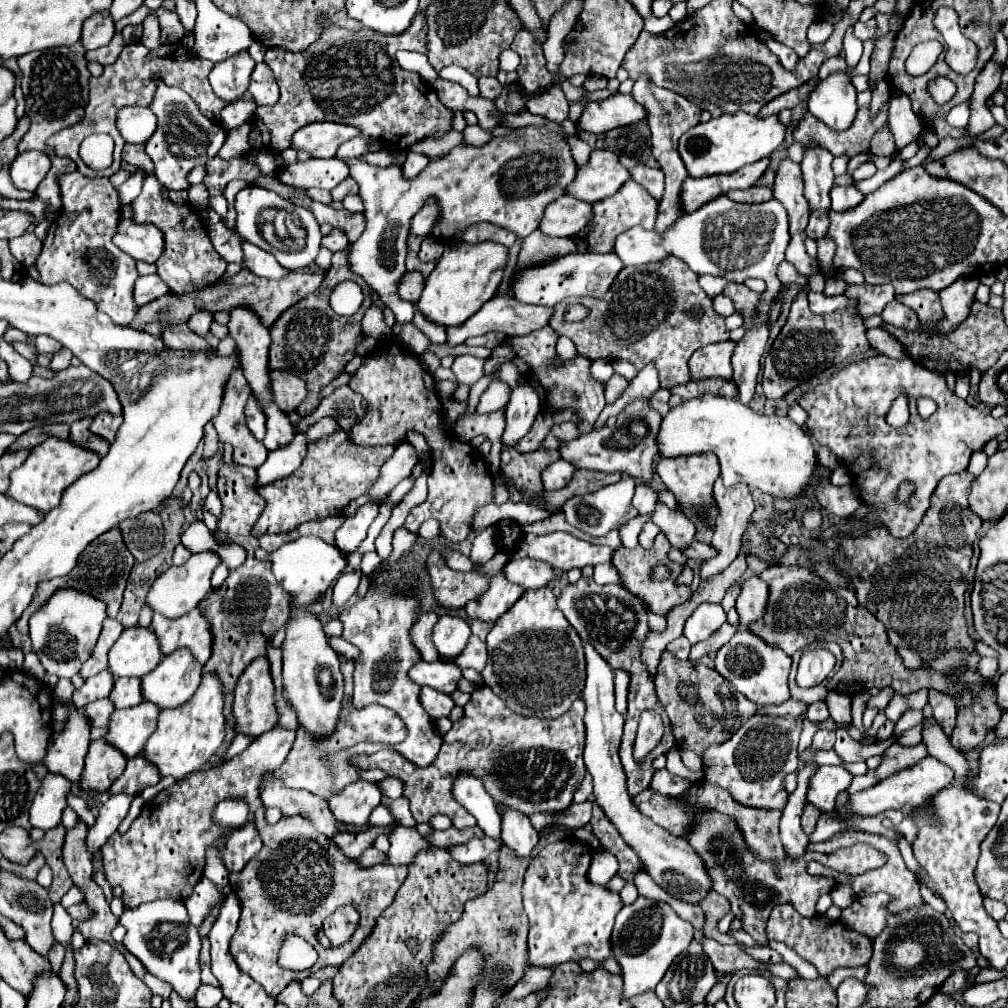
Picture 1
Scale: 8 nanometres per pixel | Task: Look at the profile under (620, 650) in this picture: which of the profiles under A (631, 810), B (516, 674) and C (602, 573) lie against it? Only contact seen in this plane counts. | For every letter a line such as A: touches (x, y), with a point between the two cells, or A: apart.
A: touches (620, 758)
B: touches (568, 621)
C: touches (604, 583)

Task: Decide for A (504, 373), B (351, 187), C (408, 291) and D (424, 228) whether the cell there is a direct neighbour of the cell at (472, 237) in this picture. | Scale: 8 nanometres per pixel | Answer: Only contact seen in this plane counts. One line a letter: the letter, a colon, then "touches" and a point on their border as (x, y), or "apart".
A: apart
B: apart
C: apart
D: apart

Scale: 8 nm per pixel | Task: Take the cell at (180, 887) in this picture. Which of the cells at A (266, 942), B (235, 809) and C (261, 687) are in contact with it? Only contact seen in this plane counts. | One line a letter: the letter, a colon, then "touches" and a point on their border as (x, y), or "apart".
A: touches (253, 857)
B: touches (226, 825)
C: touches (265, 731)

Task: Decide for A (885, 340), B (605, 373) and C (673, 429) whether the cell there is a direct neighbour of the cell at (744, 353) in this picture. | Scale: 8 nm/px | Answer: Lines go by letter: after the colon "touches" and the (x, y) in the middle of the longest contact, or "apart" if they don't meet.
A: apart
B: apart
C: touches (742, 402)

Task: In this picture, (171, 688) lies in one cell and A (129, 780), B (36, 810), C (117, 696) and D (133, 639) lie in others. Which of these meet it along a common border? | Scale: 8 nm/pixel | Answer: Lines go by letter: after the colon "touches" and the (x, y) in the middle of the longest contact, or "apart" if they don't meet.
A: apart
B: apart
C: touches (141, 689)
D: touches (154, 668)

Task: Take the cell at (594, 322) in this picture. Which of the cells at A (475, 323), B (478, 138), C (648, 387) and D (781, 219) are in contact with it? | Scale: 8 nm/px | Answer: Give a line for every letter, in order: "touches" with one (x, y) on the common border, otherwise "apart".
A: touches (552, 315)
B: apart
C: touches (654, 365)
D: touches (664, 259)

